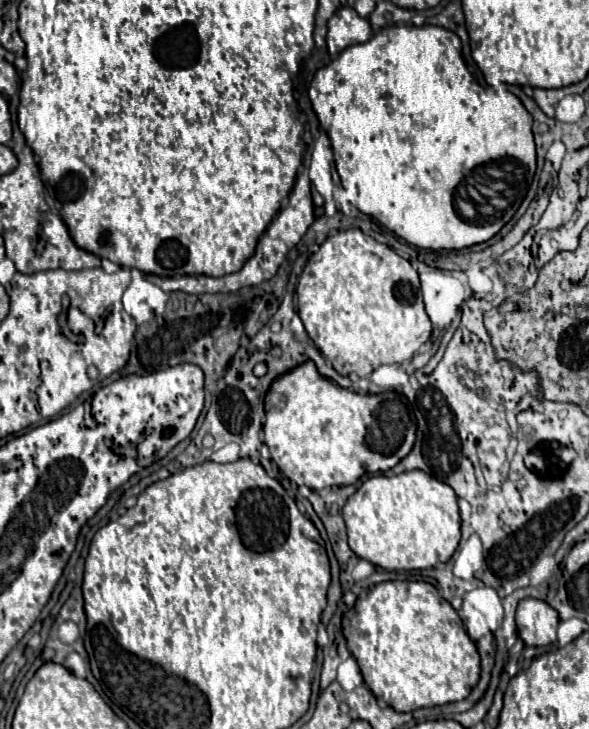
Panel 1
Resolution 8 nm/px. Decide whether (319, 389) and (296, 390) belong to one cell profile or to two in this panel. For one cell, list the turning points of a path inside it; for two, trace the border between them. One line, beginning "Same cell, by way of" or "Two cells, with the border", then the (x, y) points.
Same cell, by way of (307, 387)

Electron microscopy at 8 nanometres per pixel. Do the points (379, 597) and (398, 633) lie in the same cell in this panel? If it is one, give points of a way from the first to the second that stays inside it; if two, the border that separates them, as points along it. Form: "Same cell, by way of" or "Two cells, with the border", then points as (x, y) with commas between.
Same cell, by way of (391, 592), (399, 621)

